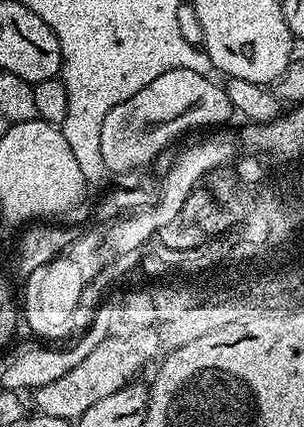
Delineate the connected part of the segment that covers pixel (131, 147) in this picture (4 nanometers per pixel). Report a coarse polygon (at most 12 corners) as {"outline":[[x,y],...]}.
{"outline":[[171,70],[102,121],[109,174],[233,118],[209,76]]}

